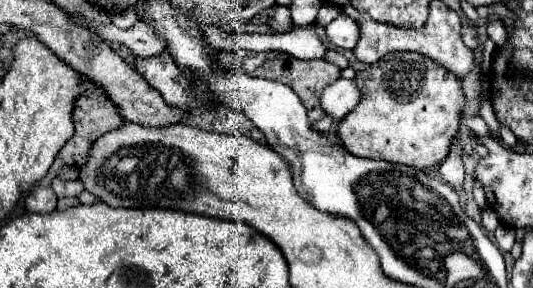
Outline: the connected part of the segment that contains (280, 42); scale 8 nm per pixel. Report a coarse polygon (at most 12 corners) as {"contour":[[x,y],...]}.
{"contour":[[201,26],[205,42],[221,50],[285,52],[323,58],[325,42],[313,26],[289,34],[225,34]]}

